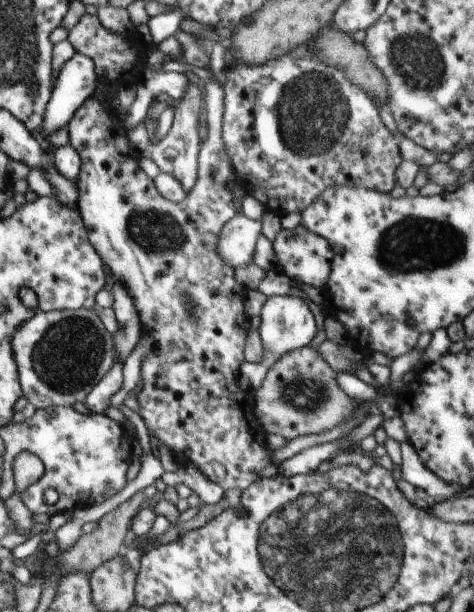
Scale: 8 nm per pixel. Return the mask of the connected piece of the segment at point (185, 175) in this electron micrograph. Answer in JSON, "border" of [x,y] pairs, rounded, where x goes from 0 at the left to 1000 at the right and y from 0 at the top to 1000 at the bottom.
{"border":[[[401,136],[388,157],[365,175],[367,196],[354,219],[338,232],[312,235],[308,252],[304,252],[304,257],[323,261],[346,284],[359,284],[363,291],[371,291],[384,301],[384,307],[392,310],[392,317],[405,314],[405,307],[414,304],[414,294],[418,294],[418,257],[426,234],[418,224],[418,193],[422,193],[426,173],[430,173],[430,160],[426,160],[422,144],[414,137]]]}

